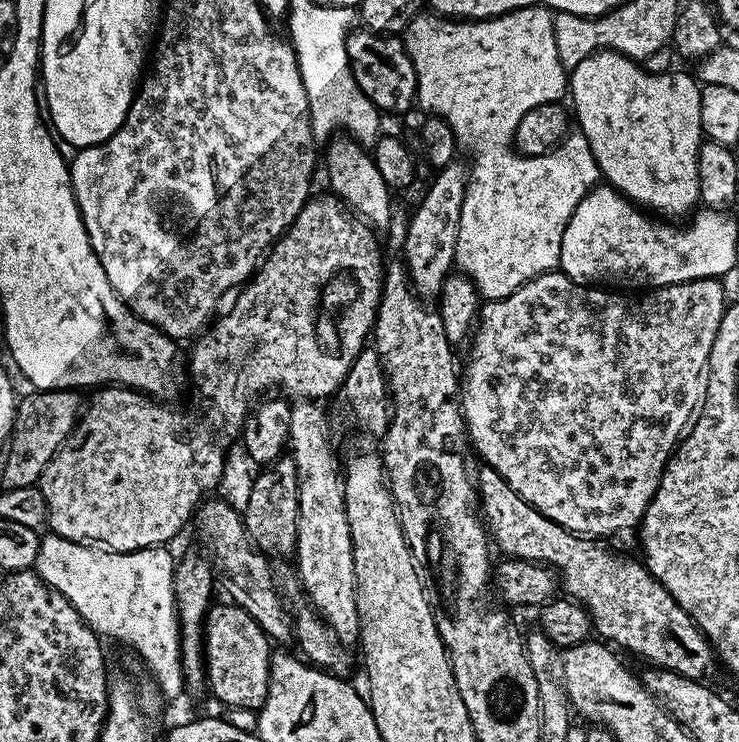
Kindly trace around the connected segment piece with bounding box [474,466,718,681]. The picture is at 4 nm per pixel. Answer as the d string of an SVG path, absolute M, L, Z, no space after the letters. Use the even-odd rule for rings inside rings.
M480 466L480 469L475 469L474 483L478 493L478 511L486 525L491 543L495 547L497 544L498 547L504 548L505 557L513 560L535 561L537 564L551 566L558 570L559 583L568 591L565 593L587 609L595 631L600 631L599 635L605 641L613 645L621 644L626 651L649 660L657 669L677 672L691 680L703 681L704 675L712 667L717 667L718 661L712 641L704 635L701 628L694 622L694 618L690 618L690 614L682 610L682 606L669 594L666 586L662 586L662 582L658 582L648 573L647 567L639 559L627 560L626 557L603 548L600 545L603 543L595 539L578 536L558 526L558 522L546 518L537 508L526 503L493 468Z

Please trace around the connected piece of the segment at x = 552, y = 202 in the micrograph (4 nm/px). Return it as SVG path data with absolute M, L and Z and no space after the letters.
M539 6L519 8L513 12L496 16L492 20L462 20L457 22L455 19L445 18L439 14L421 14L416 16L410 22L410 26L405 28L402 33L404 48L414 62L414 70L416 71L416 99L419 107L424 107L423 111L425 113L442 117L450 126L450 130L454 130L457 145L463 151L465 149L470 152L472 158L472 160L470 159L466 196L463 198L462 217L459 218L455 265L463 275L469 277L481 297L487 301L501 300L504 297L508 297L527 281L540 276L542 273L555 271L559 267L562 234L565 233L565 228L569 224L569 220L582 198L592 191L601 177L600 168L597 166L597 160L593 156L593 151L590 150L589 142L587 142L584 134L578 130L569 133L563 143L538 156L525 156L516 152L513 146L518 122L524 117L524 112L530 110L533 105L531 99L524 100L524 88L532 88L533 94L536 95L534 97L535 103L538 104L559 101L561 99L560 95L563 92L565 95L570 88L569 73L558 58L558 46L556 45L554 26L552 25L553 19L553 13L549 9Z

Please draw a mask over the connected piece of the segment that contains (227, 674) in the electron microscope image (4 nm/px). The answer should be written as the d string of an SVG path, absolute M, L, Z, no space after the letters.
M235 602L213 603L208 610L204 630L204 675L207 691L212 691L228 708L252 708L258 710L266 702L270 666L272 665L273 645L268 635L261 630L256 617L252 616Z

